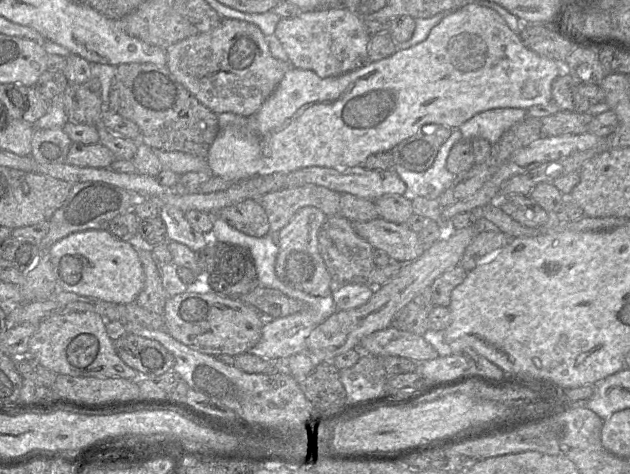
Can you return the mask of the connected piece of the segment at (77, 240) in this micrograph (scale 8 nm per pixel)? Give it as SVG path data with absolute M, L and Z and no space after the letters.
M108 229L78 231L60 239L51 246L50 259L57 290L110 303L128 304L135 302L144 286L144 271L137 252L137 239L123 241L113 236Z

